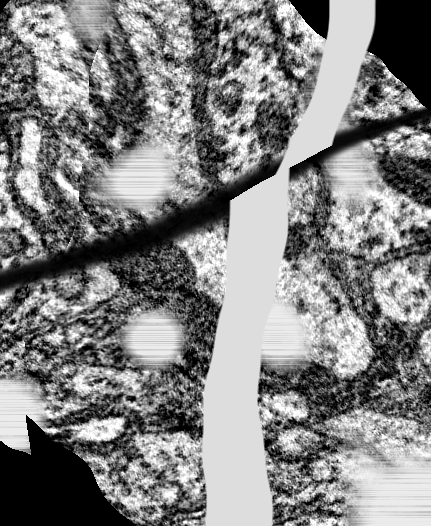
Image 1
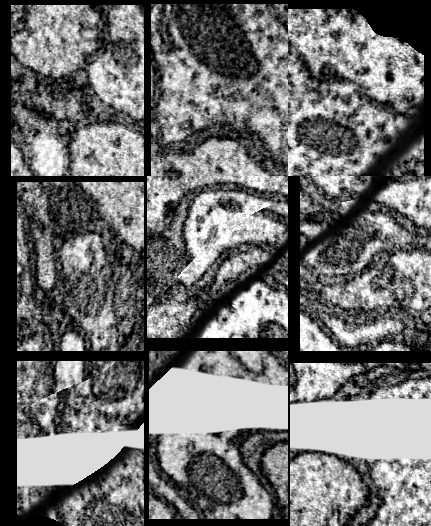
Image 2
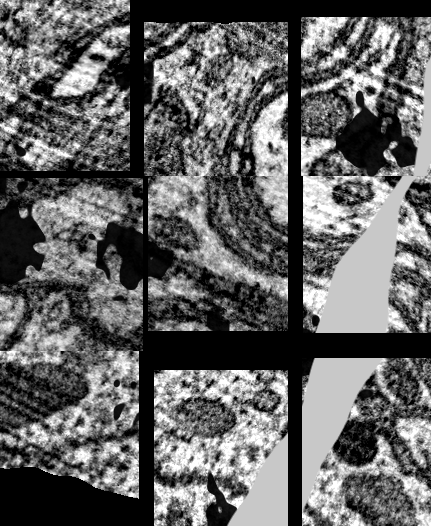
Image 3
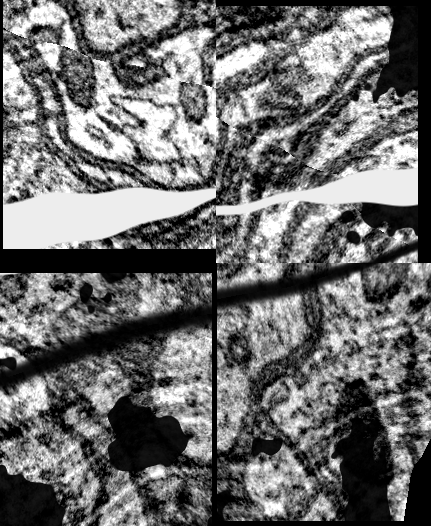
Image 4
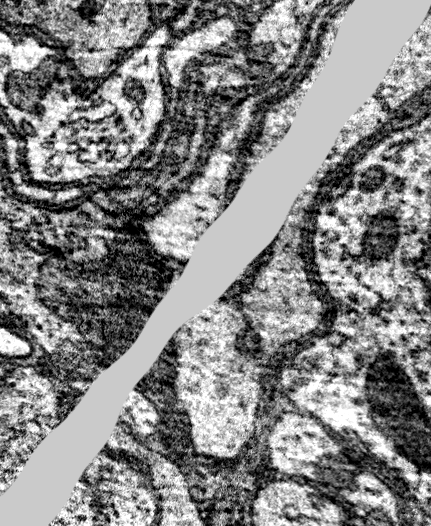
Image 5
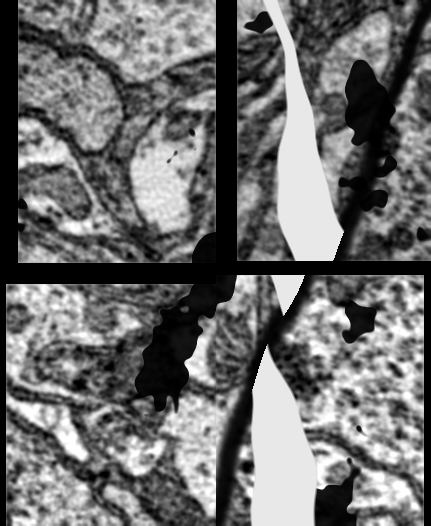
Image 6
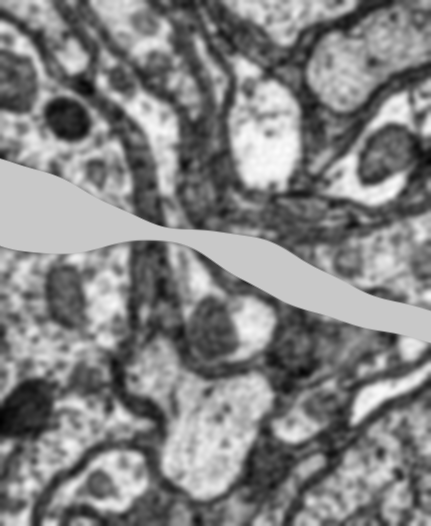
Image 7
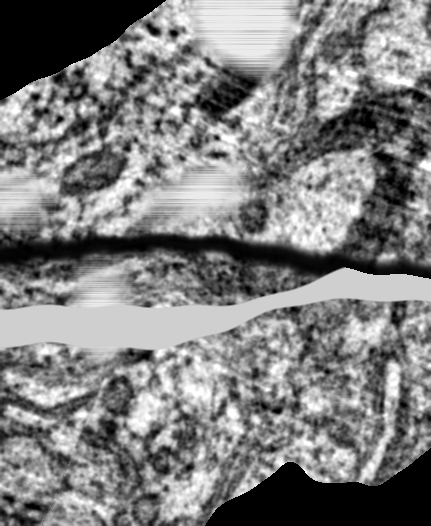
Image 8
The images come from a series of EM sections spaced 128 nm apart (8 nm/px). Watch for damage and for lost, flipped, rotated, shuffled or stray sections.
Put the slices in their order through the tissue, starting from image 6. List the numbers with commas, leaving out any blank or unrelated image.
6, 7, 3, 2, 4, 5, 1, 8

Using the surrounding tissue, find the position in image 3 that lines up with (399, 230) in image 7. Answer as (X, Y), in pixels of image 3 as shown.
(233, 101)

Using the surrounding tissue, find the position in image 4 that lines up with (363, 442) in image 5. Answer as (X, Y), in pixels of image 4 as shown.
(322, 464)

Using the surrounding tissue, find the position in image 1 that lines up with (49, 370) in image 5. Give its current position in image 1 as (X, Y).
(173, 425)

